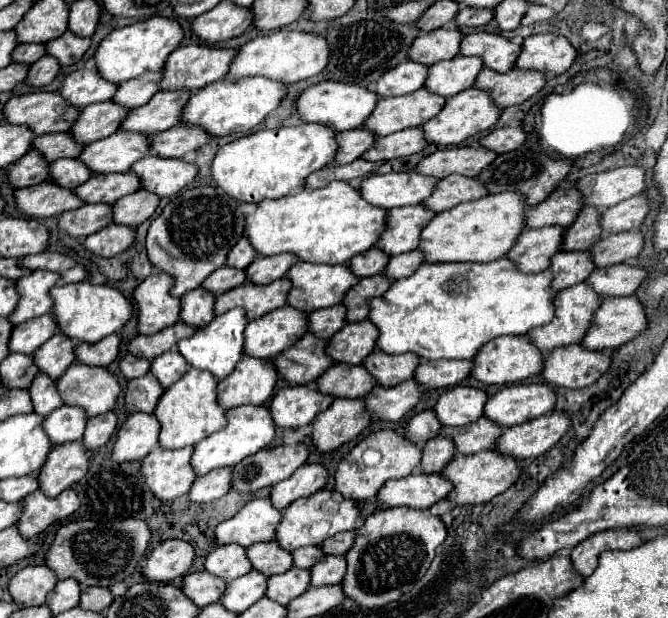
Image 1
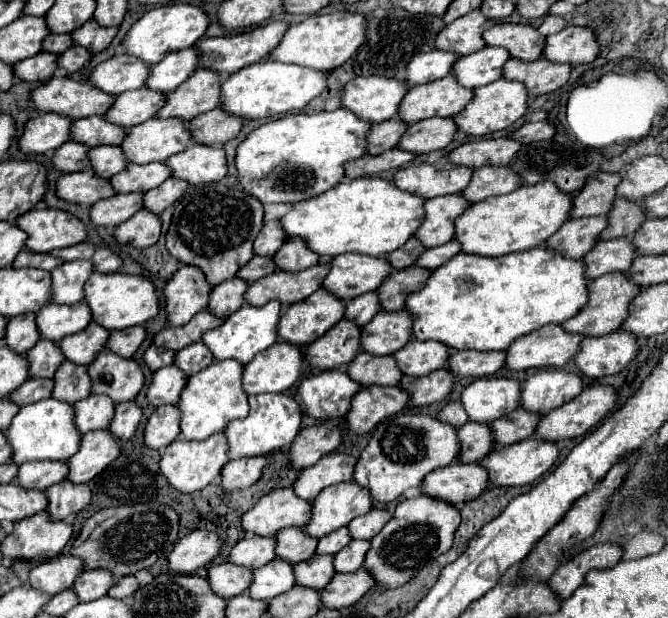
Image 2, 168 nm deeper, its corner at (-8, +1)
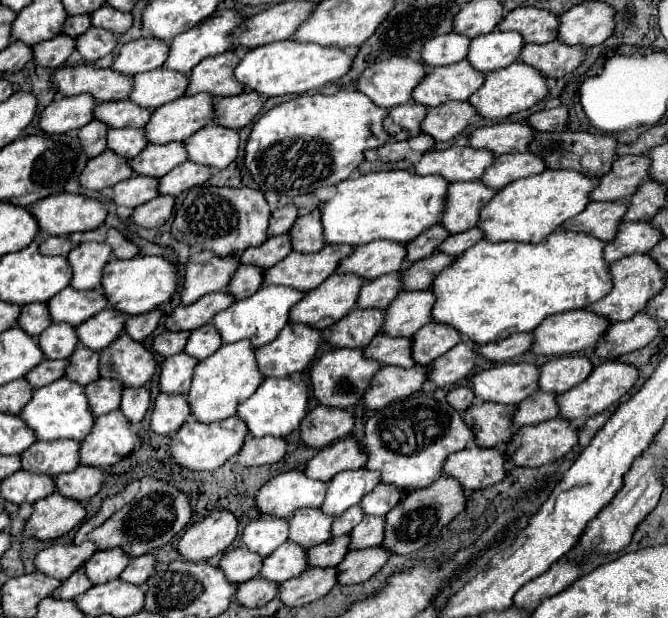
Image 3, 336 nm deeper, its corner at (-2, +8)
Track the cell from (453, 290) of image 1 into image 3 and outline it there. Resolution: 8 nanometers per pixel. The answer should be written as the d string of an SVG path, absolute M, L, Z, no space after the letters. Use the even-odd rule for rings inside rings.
M556 230L538 244L494 244L480 240L432 280L430 292L436 296L432 320L438 324L452 326L476 344L486 344L496 338L504 338L518 332L532 332L546 316L586 308L588 304L600 300L610 292L612 280L608 276L608 262L602 260L602 246L606 244L594 236L568 230Z

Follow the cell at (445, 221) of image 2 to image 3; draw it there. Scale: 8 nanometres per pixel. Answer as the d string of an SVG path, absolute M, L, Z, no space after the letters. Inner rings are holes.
M480 180L456 182L448 186L444 198L444 212L440 224L450 232L464 232L474 228L478 222L480 208L494 196L494 190L488 190Z

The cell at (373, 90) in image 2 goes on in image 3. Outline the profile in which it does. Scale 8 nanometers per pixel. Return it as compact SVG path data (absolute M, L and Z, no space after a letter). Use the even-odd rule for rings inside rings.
M388 58L388 62L378 62L378 64L372 64L370 68L366 68L354 84L356 84L356 90L366 94L376 106L394 108L394 106L400 106L400 104L406 104L412 100L410 94L422 78L424 78L422 62L408 60L408 58Z

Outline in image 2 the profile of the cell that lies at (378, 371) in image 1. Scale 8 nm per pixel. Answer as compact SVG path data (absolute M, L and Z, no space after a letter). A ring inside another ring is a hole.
M412 339L406 347L396 351L394 357L404 375L422 377L422 375L428 375L430 371L436 371L436 369L448 365L450 347L442 345L438 341Z

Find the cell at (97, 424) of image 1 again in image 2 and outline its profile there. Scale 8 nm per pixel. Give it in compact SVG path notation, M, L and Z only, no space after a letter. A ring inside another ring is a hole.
M136 401L118 403L114 419L110 423L110 431L122 441L128 441L134 437L140 421L142 421L142 407Z

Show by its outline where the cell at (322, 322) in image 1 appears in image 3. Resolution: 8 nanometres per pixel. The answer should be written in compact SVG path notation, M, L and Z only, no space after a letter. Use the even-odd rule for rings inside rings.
M392 272L392 274L386 274L376 280L366 282L360 290L356 306L384 310L400 292L400 290L396 290L396 278L400 278L400 272Z

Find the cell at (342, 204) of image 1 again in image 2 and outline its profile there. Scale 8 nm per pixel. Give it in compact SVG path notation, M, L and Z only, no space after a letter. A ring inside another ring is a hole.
M352 179L310 201L296 203L294 209L282 217L282 227L290 237L306 239L308 247L320 257L343 253L384 257L418 231L424 221L424 201L424 197L402 191L388 179Z

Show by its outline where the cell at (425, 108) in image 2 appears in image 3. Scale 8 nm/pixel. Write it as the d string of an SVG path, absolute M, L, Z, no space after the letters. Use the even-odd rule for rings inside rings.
M466 60L452 66L428 68L422 82L414 88L412 100L426 108L440 106L448 100L466 102L484 82L484 74L472 70Z

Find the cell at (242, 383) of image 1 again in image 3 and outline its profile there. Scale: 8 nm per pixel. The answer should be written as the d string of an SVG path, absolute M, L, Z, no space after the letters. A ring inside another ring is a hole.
M286 324L278 338L256 348L256 364L264 378L286 378L302 372L316 356L322 334L304 324Z

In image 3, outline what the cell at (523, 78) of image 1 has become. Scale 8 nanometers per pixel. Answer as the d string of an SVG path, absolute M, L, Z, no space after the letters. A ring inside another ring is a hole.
M558 40L548 44L524 44L520 62L536 68L544 78L562 78L574 72L584 60L582 46L564 46Z

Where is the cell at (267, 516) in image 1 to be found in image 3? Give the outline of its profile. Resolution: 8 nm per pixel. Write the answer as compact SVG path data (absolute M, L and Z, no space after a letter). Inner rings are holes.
M292 470L274 476L256 492L256 508L262 516L290 518L298 508L320 508L328 484Z

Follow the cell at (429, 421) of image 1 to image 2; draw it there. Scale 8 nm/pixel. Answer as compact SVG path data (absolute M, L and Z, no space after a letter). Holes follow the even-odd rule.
M448 403L448 405L438 413L438 419L454 425L456 429L460 429L460 427L468 421L466 411L464 411L464 407L462 407L460 403Z

